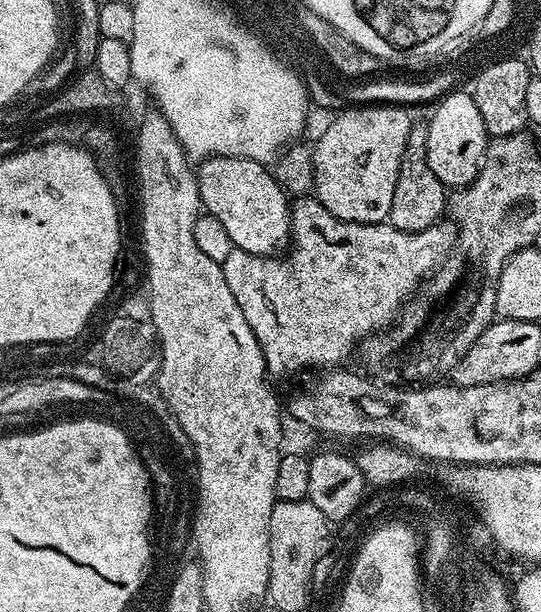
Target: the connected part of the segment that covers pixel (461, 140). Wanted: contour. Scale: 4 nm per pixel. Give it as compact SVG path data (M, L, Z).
M449 92L441 97L435 103L436 111L432 118L427 119L430 168L434 168L434 176L438 176L446 188L463 188L476 179L484 161L484 150L490 141L482 112L478 112L478 104L471 93L458 93Z

